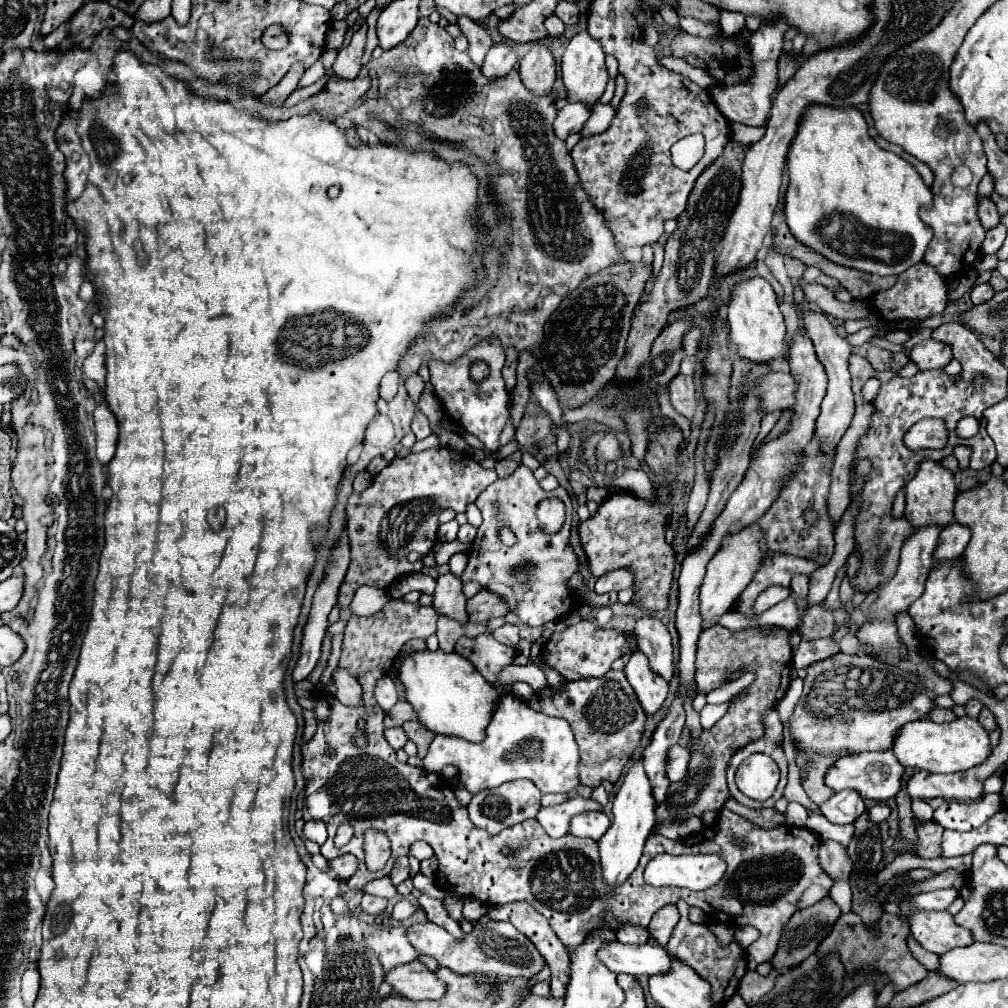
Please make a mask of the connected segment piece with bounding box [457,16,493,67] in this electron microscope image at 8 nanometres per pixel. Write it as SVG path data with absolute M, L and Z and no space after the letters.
M461 16L461 19L457 21L457 25L459 25L459 29L465 33L465 37L469 39L469 49L467 49L467 53L469 53L471 59L475 59L477 65L481 67L481 63L483 63L483 59L485 59L485 53L487 53L489 47L493 45L491 35L487 33L485 25L479 25L479 23L475 23L473 19L469 19L469 17L466 16Z

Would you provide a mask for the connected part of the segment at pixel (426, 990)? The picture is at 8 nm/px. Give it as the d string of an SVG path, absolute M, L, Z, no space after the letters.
M419 961L391 969L385 973L385 983L407 999L439 999L445 993L445 985Z

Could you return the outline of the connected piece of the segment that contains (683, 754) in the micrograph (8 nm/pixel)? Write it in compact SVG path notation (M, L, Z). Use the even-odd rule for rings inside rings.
M673 745L671 753L667 753L669 761L667 761L667 777L671 781L683 781L687 777L687 765L691 759L691 753L681 747L681 745Z

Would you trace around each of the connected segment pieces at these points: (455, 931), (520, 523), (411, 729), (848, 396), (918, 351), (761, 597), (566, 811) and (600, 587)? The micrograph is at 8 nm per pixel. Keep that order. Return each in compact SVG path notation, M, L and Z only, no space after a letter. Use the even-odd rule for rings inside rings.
M421 895L419 897L419 905L425 909L429 921L433 921L433 923L441 925L443 929L451 931L451 935L455 935L455 937L463 937L463 931L461 931L459 923L449 917L449 913L447 913L447 909L445 909L441 899L433 899L429 895Z
M519 465L509 477L497 479L493 485L489 485L477 497L475 505L483 515L483 523L477 529L475 541L471 543L469 565L461 575L461 581L463 583L475 581L483 589L501 597L509 605L509 611L515 613L529 627L539 627L547 621L563 619L565 615L569 615L573 611L575 599L571 595L567 581L571 579L571 575L579 571L579 557L575 555L569 543L571 535L569 493L563 487L557 487L555 491L543 491L533 473L525 465ZM547 497L559 497L567 505L565 525L555 535L545 535L537 527L535 519L535 505ZM499 525L507 525L513 529L517 537L517 543L513 547L507 547L497 539Z
M407 721L407 723L403 723L403 729L405 729L405 733L407 733L407 737L413 741L413 743L417 743L417 749L419 749L419 757L421 759L425 758L428 753L429 746L433 741L433 731L429 731L429 729L425 729L423 725L419 725L419 723L415 723L415 721Z
M805 311L805 329L807 335L811 337L813 345L815 345L815 353L817 359L823 363L827 377L829 377L829 387L827 387L827 395L821 403L821 415L817 419L817 427L815 427L815 437L821 443L821 449L825 449L827 445L837 445L839 439L845 435L847 427L851 425L853 413L855 413L855 403L853 403L853 391L851 391L851 373L849 371L849 357L851 355L851 345L847 339L843 339L835 327L829 323L829 319L819 313L819 311Z
M927 339L915 345L909 353L909 359L919 365L919 369L943 369L951 361L951 347L937 339Z
M778 585L771 586L758 595L754 602L754 609L757 613L761 613L785 600L789 595L788 588Z
M575 795L561 805L541 807L539 813L537 813L537 821L549 837L559 839L567 833L571 817L577 815L577 813L583 813L583 811L601 811L601 805L593 799L583 799L583 797Z
M627 567L615 569L607 575L601 575L595 583L595 593L609 593L609 591L621 591L633 585L633 573Z

